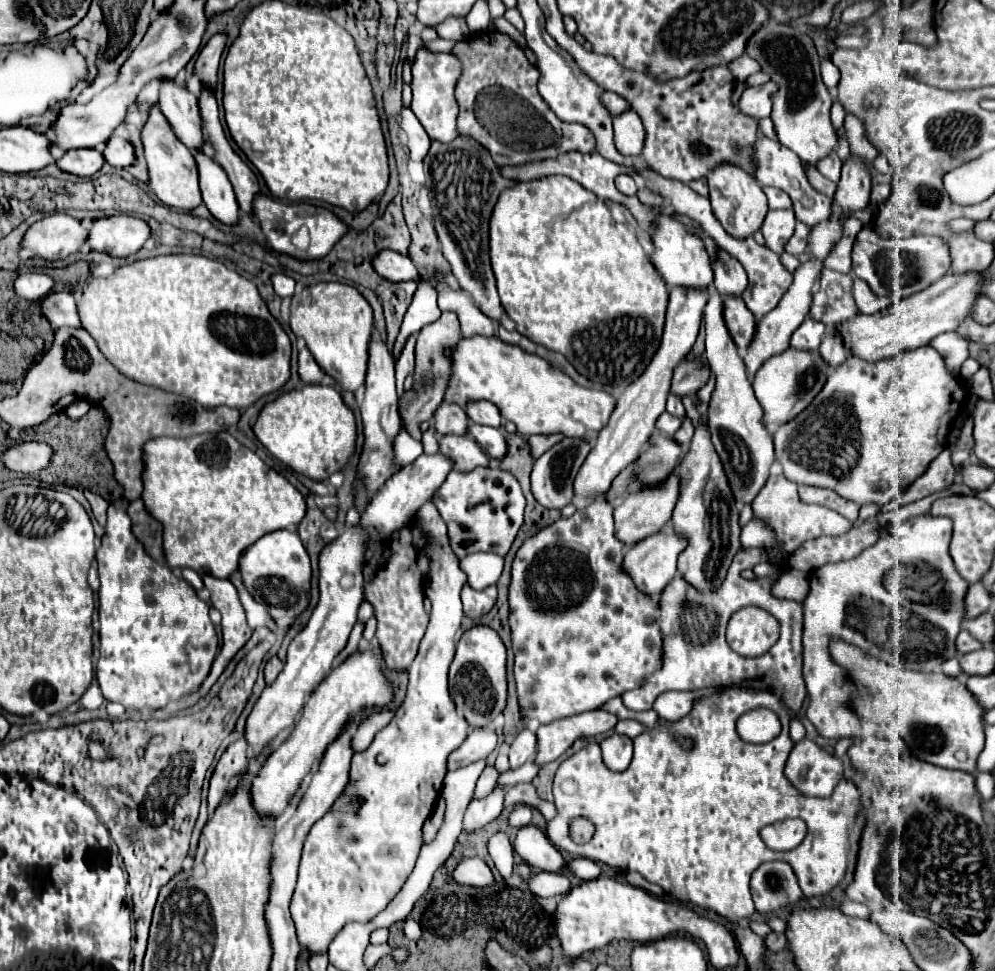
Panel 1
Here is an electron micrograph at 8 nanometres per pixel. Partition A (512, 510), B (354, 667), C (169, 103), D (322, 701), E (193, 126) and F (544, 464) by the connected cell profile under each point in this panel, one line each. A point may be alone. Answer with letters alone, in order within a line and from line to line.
A
B D
C E
F

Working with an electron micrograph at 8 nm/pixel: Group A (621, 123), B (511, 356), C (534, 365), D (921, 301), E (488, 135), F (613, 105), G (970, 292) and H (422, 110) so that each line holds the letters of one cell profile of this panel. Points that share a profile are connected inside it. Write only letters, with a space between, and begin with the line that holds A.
A
B C
D G
E
F
H

